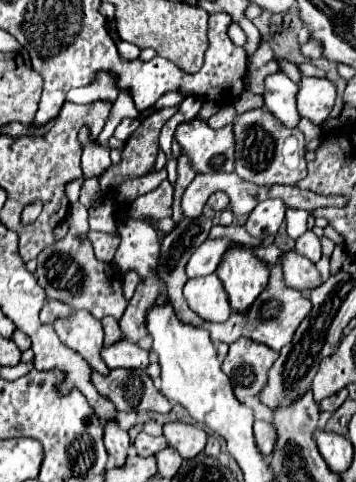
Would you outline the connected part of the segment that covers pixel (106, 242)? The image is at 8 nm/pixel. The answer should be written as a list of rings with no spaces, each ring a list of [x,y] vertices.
[[[89,230],[86,237],[91,240],[95,248],[95,256],[103,262],[111,262],[111,258],[115,256],[115,250],[119,248],[119,234],[105,234],[105,232]]]

